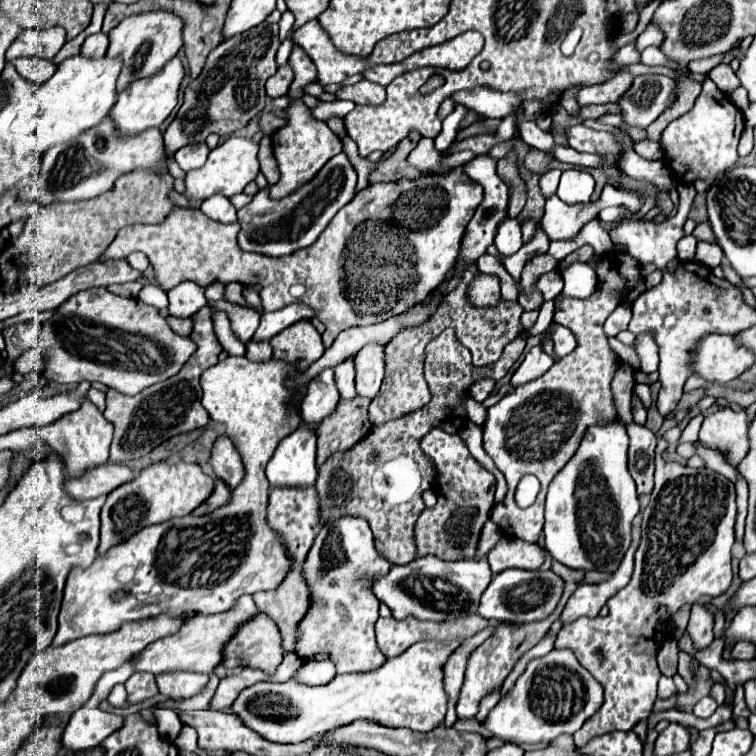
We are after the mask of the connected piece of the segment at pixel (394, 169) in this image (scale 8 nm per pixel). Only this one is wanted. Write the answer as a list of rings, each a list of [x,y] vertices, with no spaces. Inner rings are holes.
[[[413,130],[413,132],[399,144],[397,152],[395,152],[389,160],[385,160],[385,162],[369,176],[369,182],[395,182],[395,180],[401,180],[401,178],[417,178],[417,176],[421,176],[421,174],[429,174],[429,172],[421,172],[421,170],[417,170],[417,168],[413,168],[413,166],[409,166],[409,164],[405,162],[407,154],[415,148],[420,139],[421,135]]]

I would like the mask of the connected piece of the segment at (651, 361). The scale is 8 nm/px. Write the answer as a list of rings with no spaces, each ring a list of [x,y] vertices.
[[[643,332],[637,336],[635,344],[633,344],[639,360],[641,360],[641,370],[645,374],[657,372],[659,366],[659,348],[655,346],[655,336],[651,332]]]

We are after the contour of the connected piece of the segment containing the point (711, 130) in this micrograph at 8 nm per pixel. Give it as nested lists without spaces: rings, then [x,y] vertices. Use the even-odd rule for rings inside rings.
[[[705,74],[701,82],[701,94],[695,100],[695,106],[683,114],[681,118],[673,120],[661,134],[659,146],[663,152],[663,162],[669,164],[675,178],[685,184],[693,184],[695,180],[711,182],[719,172],[737,164],[737,144],[739,136],[745,128],[743,112],[731,102],[729,94],[721,92],[717,84]]]

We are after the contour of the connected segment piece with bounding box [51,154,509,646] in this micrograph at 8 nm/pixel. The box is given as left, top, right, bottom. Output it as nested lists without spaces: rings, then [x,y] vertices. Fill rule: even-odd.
[[[489,154],[475,156],[471,162],[467,162],[465,170],[471,180],[483,186],[485,198],[467,224],[455,274],[439,284],[431,292],[429,300],[411,306],[407,312],[389,318],[387,322],[343,330],[325,350],[325,354],[307,370],[301,370],[299,364],[273,358],[267,362],[251,362],[247,358],[229,356],[201,374],[203,408],[213,420],[225,422],[225,434],[233,440],[243,458],[245,478],[233,490],[231,502],[217,508],[215,512],[207,516],[173,518],[163,524],[147,526],[119,546],[113,546],[105,556],[97,556],[97,560],[87,570],[73,568],[65,584],[65,596],[59,612],[59,630],[51,646],[63,646],[89,634],[107,634],[117,630],[127,620],[139,620],[157,614],[195,616],[225,612],[241,594],[255,594],[259,590],[273,590],[279,586],[279,582],[291,570],[291,562],[279,536],[265,522],[269,496],[265,466],[271,460],[275,446],[287,434],[291,434],[291,430],[297,430],[301,420],[299,406],[305,394],[303,390],[311,378],[317,378],[325,368],[335,368],[339,362],[355,358],[355,354],[367,342],[383,342],[385,346],[399,332],[429,320],[439,308],[443,296],[453,290],[459,280],[463,280],[467,266],[475,264],[483,254],[487,254],[487,248],[495,242],[495,230],[499,228],[499,222],[507,218],[509,188],[497,176],[495,158]],[[289,378],[295,382],[293,388],[287,386]]]

